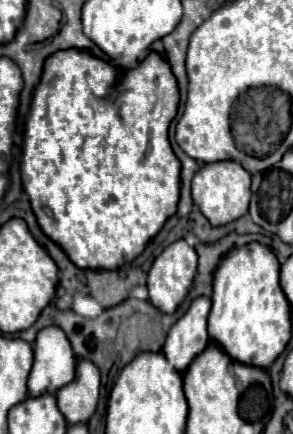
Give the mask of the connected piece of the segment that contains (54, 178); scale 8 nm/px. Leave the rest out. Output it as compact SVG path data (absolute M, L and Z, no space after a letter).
M62 50L62 52L52 54L46 60L40 84L34 90L30 116L26 120L24 154L22 154L22 164L20 164L22 186L30 198L32 212L34 212L42 232L52 242L56 242L68 254L68 258L72 258L72 262L76 266L90 268L90 270L116 270L116 268L124 266L126 262L132 262L136 256L140 256L144 252L146 244L162 230L164 222L176 214L178 196L180 196L180 162L174 156L172 146L168 142L168 126L170 126L172 118L176 116L178 102L180 102L180 94L178 94L176 78L170 70L170 64L158 52L150 52L140 62L138 68L128 70L128 72L120 72L110 62L94 58L90 52L84 52L84 50Z

